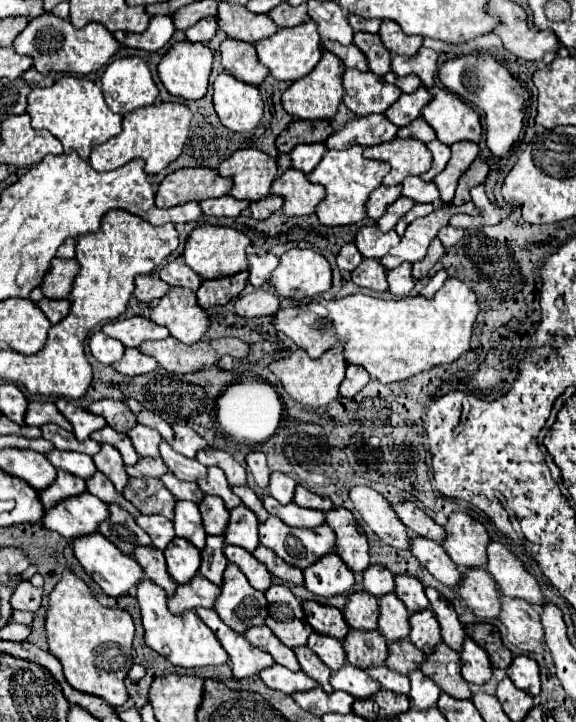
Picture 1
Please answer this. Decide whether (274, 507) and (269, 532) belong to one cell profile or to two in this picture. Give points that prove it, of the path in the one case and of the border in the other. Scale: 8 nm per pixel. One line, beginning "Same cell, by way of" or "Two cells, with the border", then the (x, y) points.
Two cells, with the border (270, 515), (280, 518), (287, 526), (292, 526), (293, 528), (312, 530), (313, 528), (324, 526), (326, 523)

